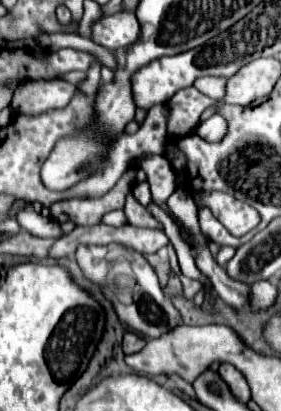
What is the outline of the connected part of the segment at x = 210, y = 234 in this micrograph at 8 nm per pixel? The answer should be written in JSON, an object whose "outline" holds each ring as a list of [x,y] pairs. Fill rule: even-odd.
{"outline":[[[197,206],[199,224],[202,224],[202,232],[204,232],[204,236],[206,236],[208,240],[212,240],[212,242],[216,242],[216,244],[220,244],[220,246],[238,248],[238,246],[242,246],[242,244],[250,238],[250,234],[248,234],[246,238],[244,238],[244,236],[242,236],[242,238],[232,238],[232,234],[218,222],[206,206]]]}

